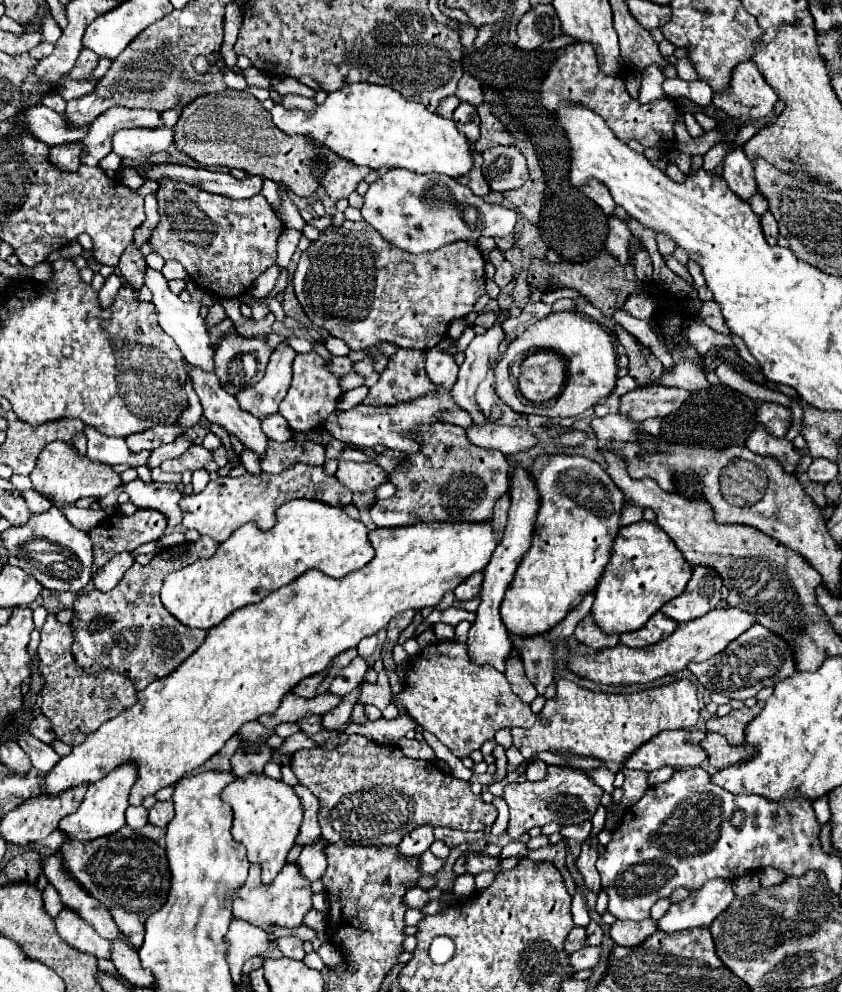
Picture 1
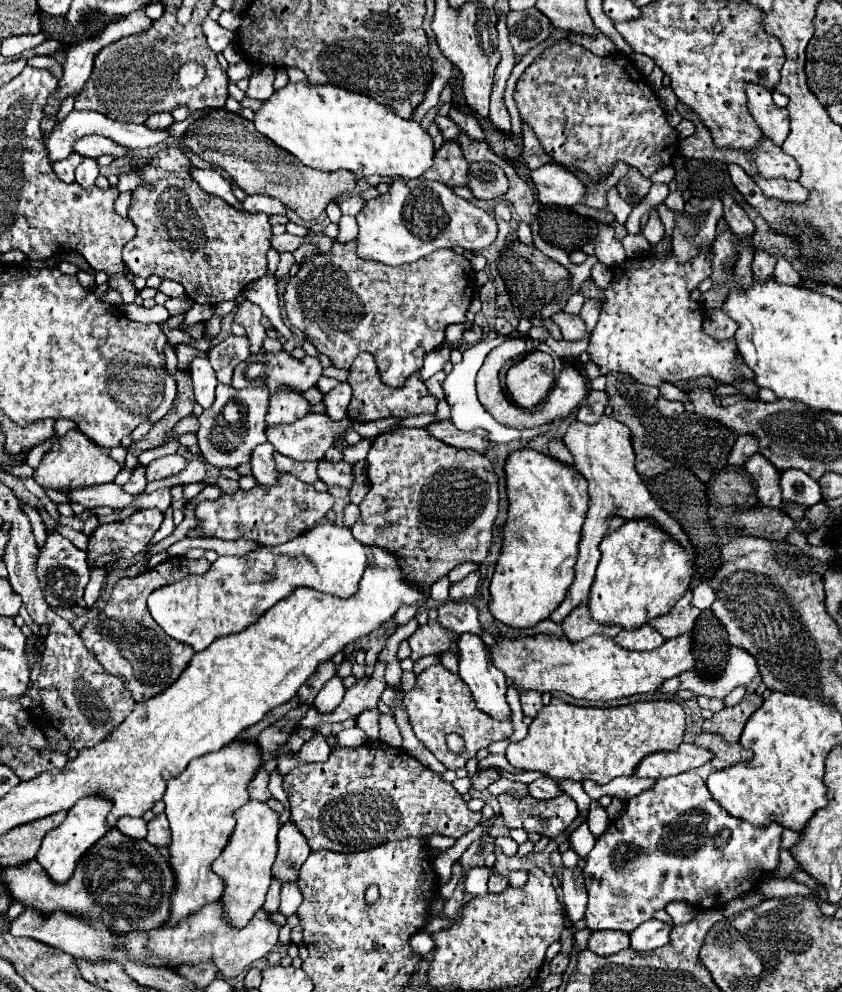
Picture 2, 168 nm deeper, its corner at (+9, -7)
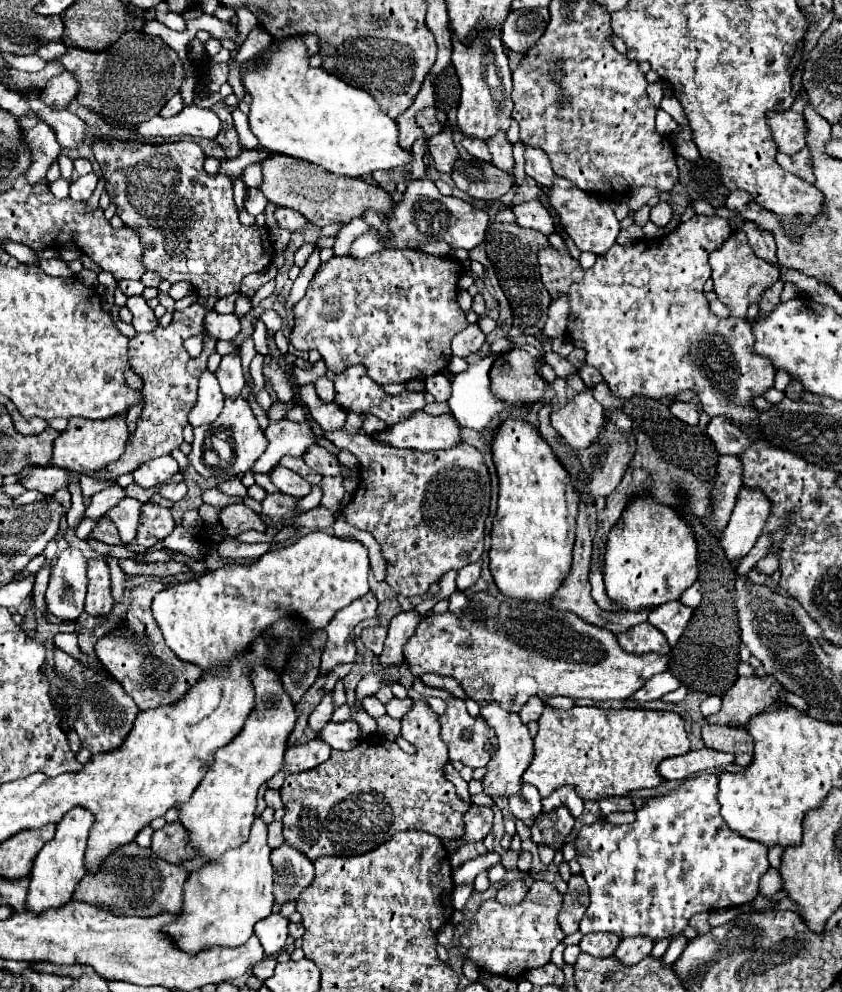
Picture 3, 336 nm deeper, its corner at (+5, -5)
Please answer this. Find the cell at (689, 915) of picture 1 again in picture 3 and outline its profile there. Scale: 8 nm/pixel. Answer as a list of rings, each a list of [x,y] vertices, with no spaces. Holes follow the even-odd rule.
[[[625,938],[615,950],[615,958],[623,966],[633,966],[635,962],[641,962],[651,952],[653,944],[655,942],[651,942],[649,938]]]

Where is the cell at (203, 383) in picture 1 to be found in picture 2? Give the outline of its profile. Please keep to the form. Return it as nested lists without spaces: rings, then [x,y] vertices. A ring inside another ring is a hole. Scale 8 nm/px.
[[[269,442],[263,444],[263,452],[253,452],[251,454],[251,466],[253,466],[253,476],[259,484],[275,484],[275,478],[279,472],[275,472],[275,462],[273,462],[273,448]]]

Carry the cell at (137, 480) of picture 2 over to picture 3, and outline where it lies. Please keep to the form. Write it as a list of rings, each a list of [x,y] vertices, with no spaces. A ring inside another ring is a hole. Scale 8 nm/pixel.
[[[109,486],[109,488],[105,488],[105,490],[101,490],[101,492],[97,492],[93,498],[91,498],[91,502],[89,502],[89,506],[85,508],[85,518],[99,518],[99,516],[103,516],[107,510],[111,510],[121,498],[123,498],[125,494],[123,494],[123,488],[121,486]]]

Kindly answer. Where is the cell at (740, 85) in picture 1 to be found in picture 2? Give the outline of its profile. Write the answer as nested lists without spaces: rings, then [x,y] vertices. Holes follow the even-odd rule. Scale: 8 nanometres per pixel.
[[[747,82],[747,108],[761,132],[781,146],[789,136],[789,116],[785,108],[773,104],[771,92],[761,84]]]

